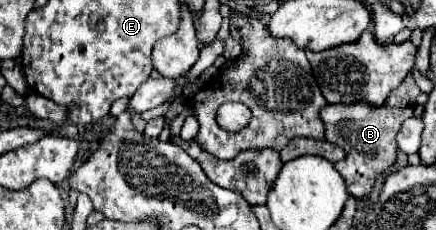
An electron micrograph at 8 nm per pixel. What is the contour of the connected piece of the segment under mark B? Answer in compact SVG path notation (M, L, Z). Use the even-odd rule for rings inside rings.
M408 74L406 80L400 84L400 88L390 92L390 96L386 98L382 106L372 106L366 100L358 100L354 104L332 104L332 106L328 104L322 108L320 118L326 128L326 140L342 146L346 152L346 158L334 164L334 168L340 172L340 176L346 182L348 192L354 198L362 198L370 194L376 176L394 164L396 148L398 148L396 132L400 130L402 122L412 116L418 94L420 90L414 84L412 74ZM354 150L356 150L356 162L354 162Z

